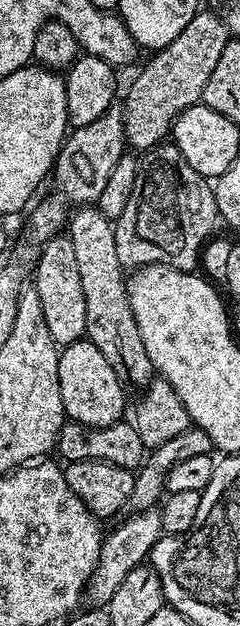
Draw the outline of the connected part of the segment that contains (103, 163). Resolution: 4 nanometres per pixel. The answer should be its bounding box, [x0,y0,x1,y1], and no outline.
[52,104,127,207]

